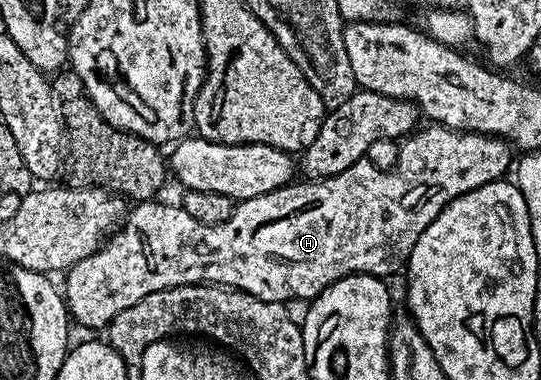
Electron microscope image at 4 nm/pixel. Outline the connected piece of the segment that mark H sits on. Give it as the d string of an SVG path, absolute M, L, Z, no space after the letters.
M430 124L427 127L427 130L419 129L417 132L411 133L399 145L398 162L394 165L392 172L376 168L371 162L363 160L352 164L352 168L344 168L344 172L340 172L331 178L302 180L299 181L299 186L297 184L281 186L280 189L272 194L261 194L260 196L241 199L235 205L234 211L230 213L228 220L215 222L212 226L204 224L200 220L192 220L192 216L188 216L188 212L184 212L182 205L177 203L168 204L159 199L135 203L123 219L122 225L106 241L103 241L96 253L93 253L92 256L77 259L72 264L74 266L66 278L66 290L64 286L64 301L71 319L77 325L79 323L92 330L98 328L102 330L109 325L111 319L117 316L121 310L132 308L132 304L138 303L144 296L151 295L152 292L170 290L172 287L191 284L221 284L230 289L244 290L247 294L256 296L265 302L285 304L292 298L313 300L318 297L320 292L328 289L333 282L346 278L349 274L370 274L373 278L389 279L389 274L394 274L397 270L399 273L406 263L410 261L410 253L416 244L416 240L420 240L424 228L428 228L428 224L432 224L432 220L436 220L436 216L448 203L470 190L480 188L489 182L499 181L505 175L502 173L510 166L510 150L512 151L512 146L504 138L496 138L488 134L450 130L446 126L437 124Z

